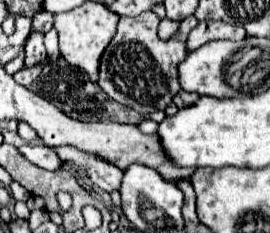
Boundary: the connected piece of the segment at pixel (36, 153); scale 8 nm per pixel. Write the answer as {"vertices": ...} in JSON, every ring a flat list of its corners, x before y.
{"vertices":[[20,145,18,149,28,161,32,161,34,165,38,165,42,169,54,171,54,169,60,169,64,165,64,161,58,157,56,149,52,149,52,147,46,147,46,145]]}

